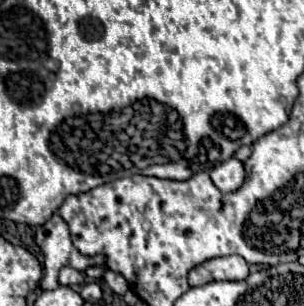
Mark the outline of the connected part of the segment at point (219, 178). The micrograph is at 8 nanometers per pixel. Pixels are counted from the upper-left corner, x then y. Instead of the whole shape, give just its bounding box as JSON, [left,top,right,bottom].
[211,158,245,192]

